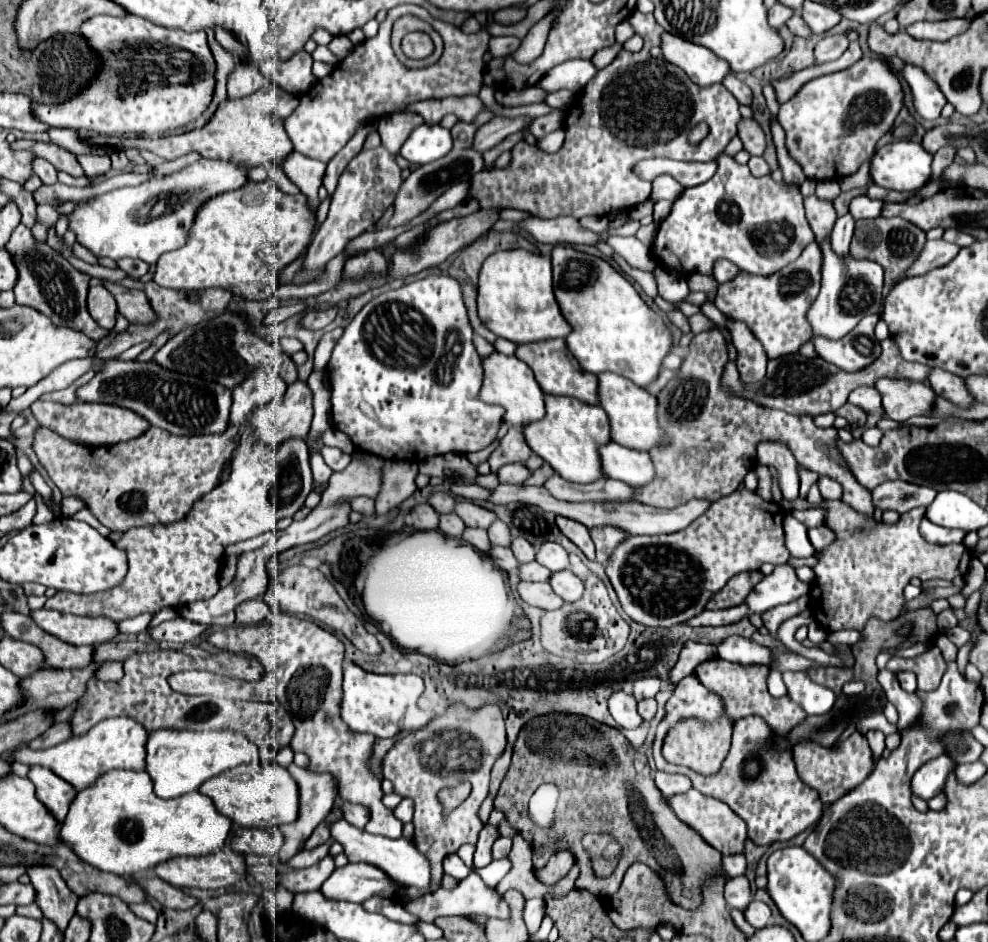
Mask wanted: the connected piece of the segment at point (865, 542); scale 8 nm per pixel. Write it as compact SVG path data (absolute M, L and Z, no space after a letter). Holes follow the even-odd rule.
M794 499L780 501L780 507L788 513L794 509L822 507L826 511L824 525L836 535L836 539L828 547L816 553L818 563L812 567L816 579L810 587L810 611L814 611L818 621L828 631L864 627L870 617L882 621L896 619L906 609L904 587L914 577L918 577L920 581L928 581L934 577L954 579L956 575L960 575L960 563L962 567L968 567L972 559L962 543L932 545L922 539L918 525L926 513L924 509L902 513L898 523L888 525L846 507L846 503L838 499L822 501L820 505L806 503L806 499ZM858 527L872 527L872 533L858 533Z

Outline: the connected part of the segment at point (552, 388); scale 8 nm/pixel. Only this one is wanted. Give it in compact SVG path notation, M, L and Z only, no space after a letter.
M546 339L542 343L522 343L514 353L520 361L524 361L536 375L540 389L548 395L570 395L584 403L598 405L598 379L592 373L580 369L578 361L570 355L564 339Z

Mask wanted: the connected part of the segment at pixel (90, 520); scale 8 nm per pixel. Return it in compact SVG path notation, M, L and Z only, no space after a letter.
M82 509L82 511L78 511L78 513L74 513L74 517L78 519L78 521L86 521L88 525L92 525L100 535L104 535L104 537L108 537L110 535L110 529L108 527L104 527L94 515L92 515L92 511L90 509Z

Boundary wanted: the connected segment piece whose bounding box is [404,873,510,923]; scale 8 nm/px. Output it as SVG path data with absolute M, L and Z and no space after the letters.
M470 873L466 879L462 879L456 889L452 889L452 891L438 889L436 893L430 893L430 895L424 895L416 901L406 903L404 909L408 913L416 915L420 921L426 921L426 923L432 923L436 917L442 917L442 915L470 915L470 913L476 913L476 915L488 915L488 917L498 917L498 919L508 919L508 915L510 915L508 905L504 903L502 895L496 889L490 889L476 873Z

